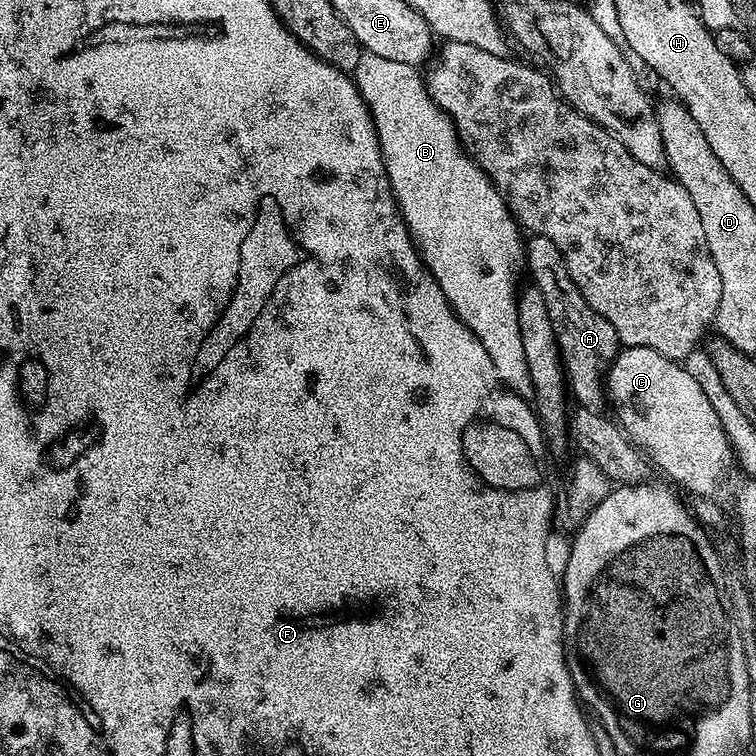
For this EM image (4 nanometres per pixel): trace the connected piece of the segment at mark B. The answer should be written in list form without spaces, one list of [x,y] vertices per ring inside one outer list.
[[[361,51],[358,58],[358,66],[354,73],[356,88],[360,91],[360,97],[366,102],[376,127],[378,142],[384,159],[384,172],[388,176],[388,185],[392,187],[392,196],[396,199],[398,207],[400,207],[400,216],[404,219],[404,225],[407,226],[408,233],[412,235],[412,242],[415,244],[417,252],[420,253],[421,260],[423,260],[424,265],[427,266],[429,272],[438,282],[442,294],[446,294],[446,298],[450,302],[450,306],[455,310],[457,318],[476,335],[478,342],[482,342],[482,346],[486,346],[486,354],[490,354],[490,362],[494,362],[494,370],[504,387],[509,388],[512,392],[517,392],[522,397],[531,397],[533,395],[533,386],[531,378],[528,376],[525,351],[522,350],[522,335],[518,326],[518,306],[516,305],[518,287],[516,288],[516,280],[512,277],[516,272],[516,263],[519,260],[521,263],[526,256],[526,248],[522,243],[522,229],[512,216],[512,212],[508,208],[508,203],[504,201],[502,193],[492,185],[491,178],[464,151],[460,144],[460,139],[456,137],[456,128],[452,125],[452,119],[430,98],[425,77],[420,71],[421,69],[417,65],[407,64],[406,62],[393,62],[392,59],[381,58],[379,54],[374,54],[373,52]]]

